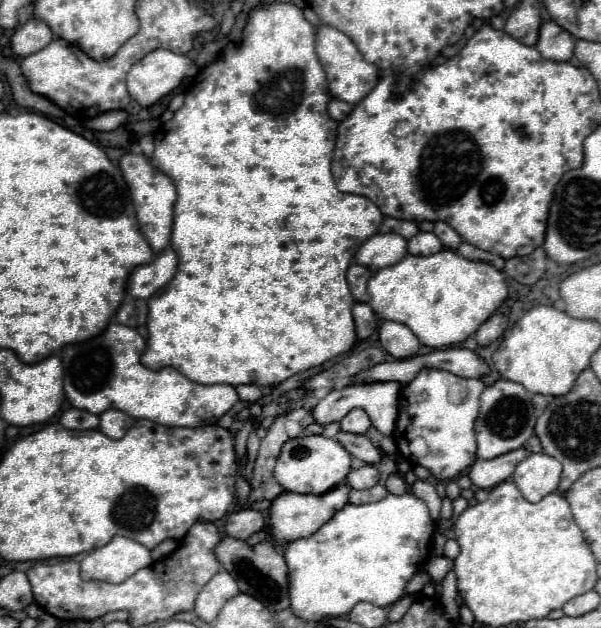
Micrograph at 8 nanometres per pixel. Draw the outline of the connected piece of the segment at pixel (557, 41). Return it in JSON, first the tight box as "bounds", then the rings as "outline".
{"bounds":[537,21,575,61],"outline":[[[549,21],[543,23],[539,31],[539,41],[537,41],[537,51],[549,61],[569,61],[573,57],[575,49],[575,39],[569,35],[563,27],[557,23]]]}

